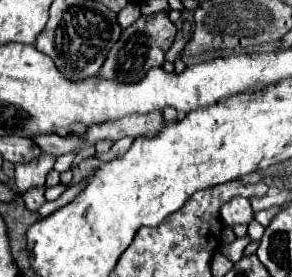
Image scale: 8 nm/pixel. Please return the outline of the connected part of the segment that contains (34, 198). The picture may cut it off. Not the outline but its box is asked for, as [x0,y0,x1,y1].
[22,186,46,212]

